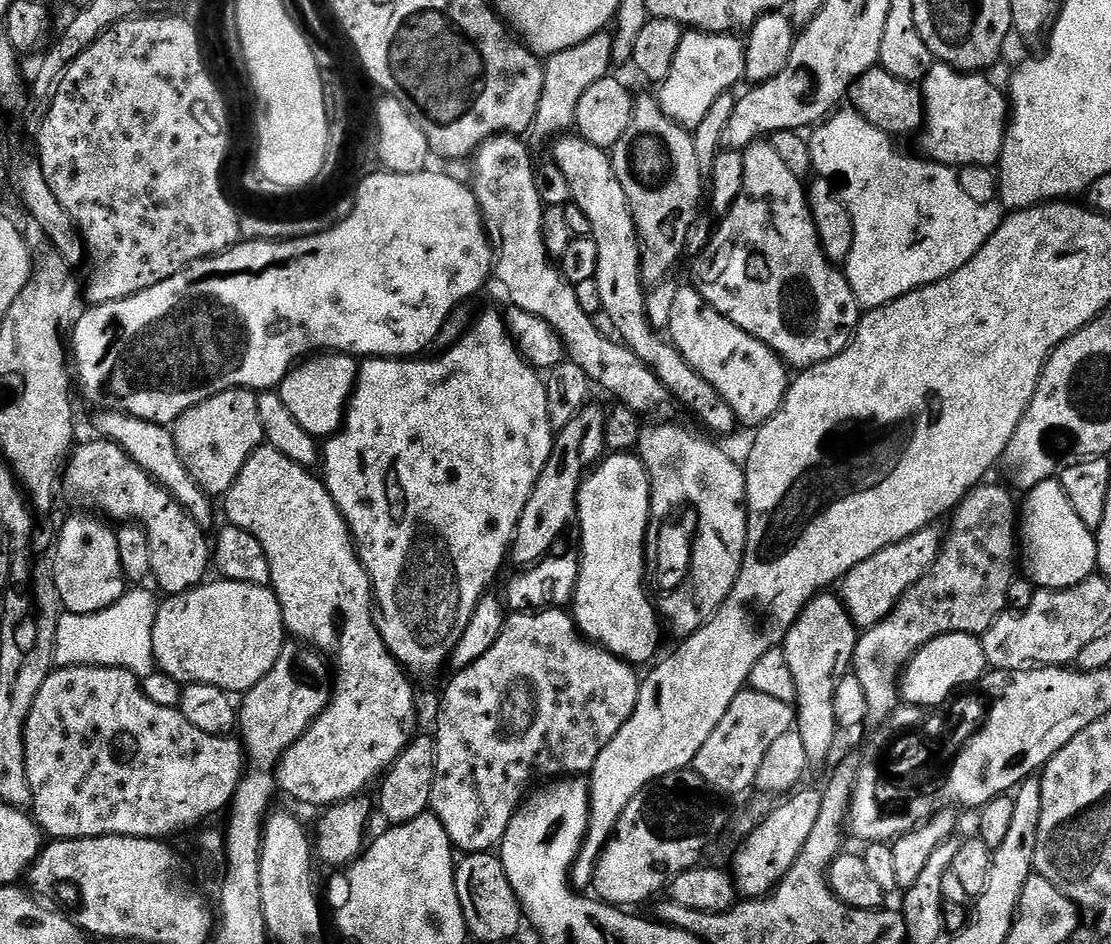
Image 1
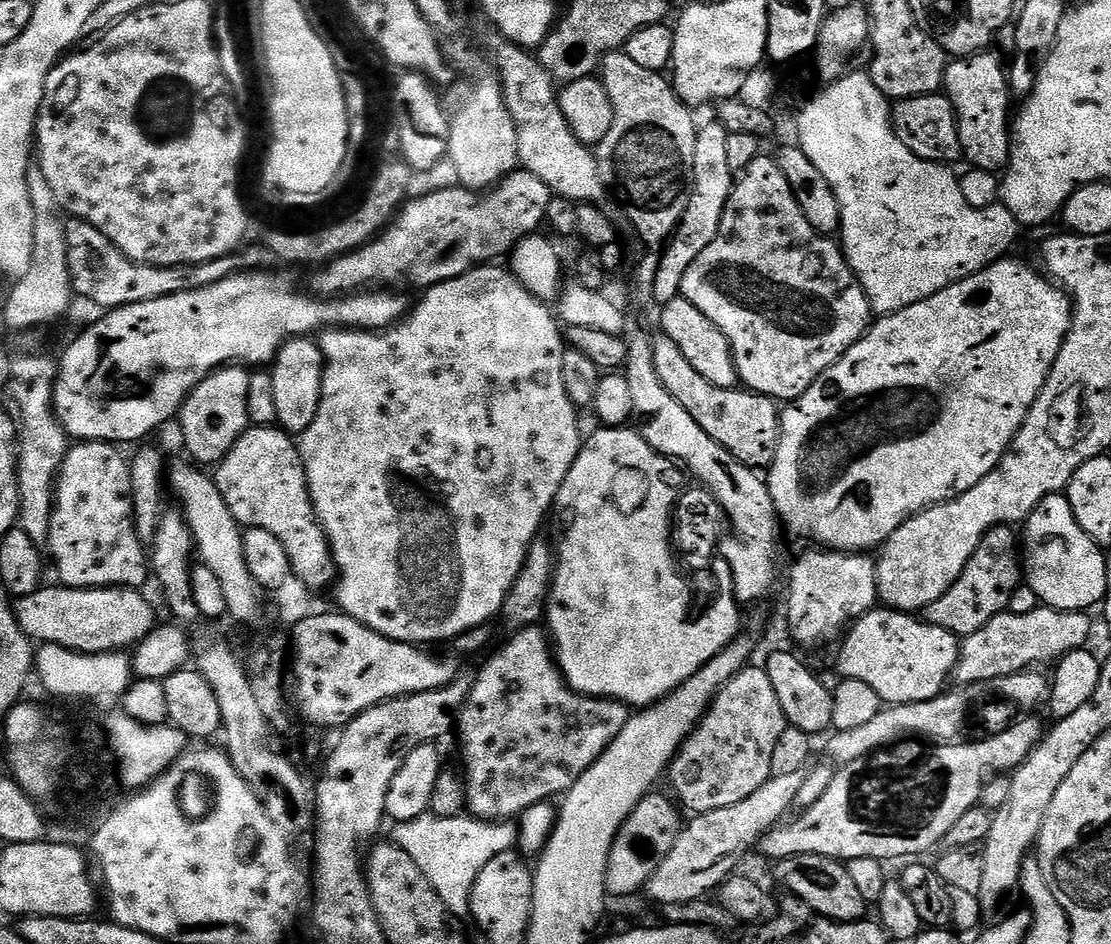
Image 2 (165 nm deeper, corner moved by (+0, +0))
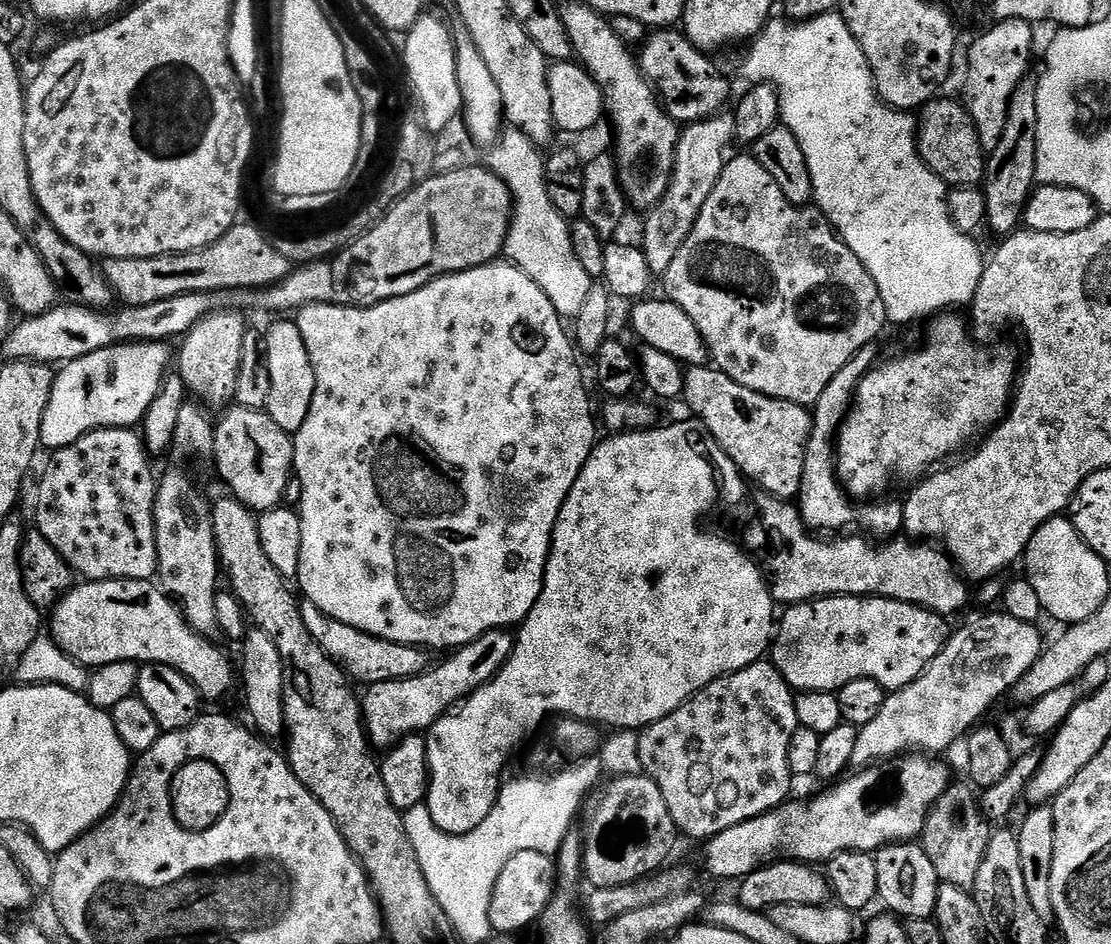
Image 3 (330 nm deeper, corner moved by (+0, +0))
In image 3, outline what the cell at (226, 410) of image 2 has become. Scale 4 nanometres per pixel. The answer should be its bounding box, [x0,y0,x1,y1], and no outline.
[178,310,246,409]

